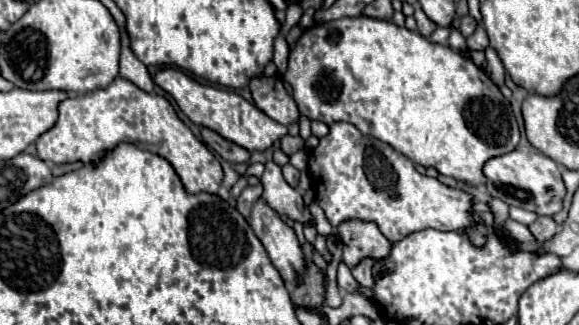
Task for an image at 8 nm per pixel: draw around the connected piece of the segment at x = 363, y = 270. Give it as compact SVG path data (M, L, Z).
M365 259L365 261L361 261L359 267L355 267L351 271L353 277L359 281L359 285L365 287L365 289L373 289L373 285L375 285L375 281L373 281L373 269L371 267L373 267L373 261Z

